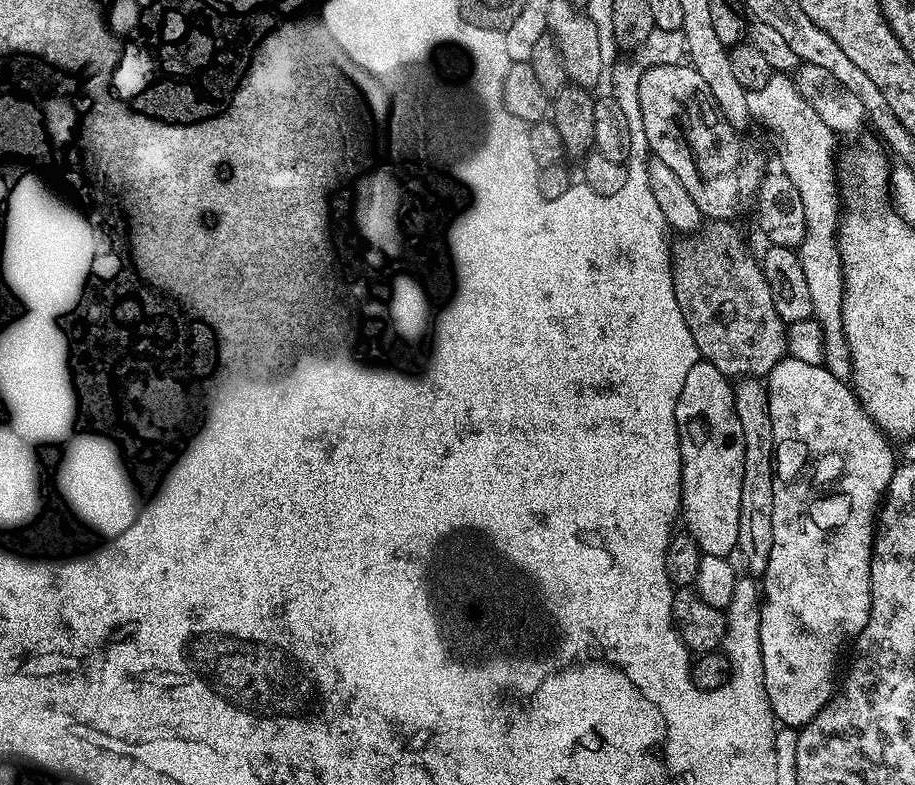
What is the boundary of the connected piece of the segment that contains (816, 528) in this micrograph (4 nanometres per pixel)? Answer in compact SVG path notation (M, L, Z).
M789 355L780 360L778 366L766 377L768 401L770 402L771 424L775 438L775 476L774 476L774 546L770 546L770 558L762 577L762 603L758 608L758 643L762 654L765 678L765 699L780 720L783 727L801 728L820 713L832 699L836 690L836 655L844 643L855 641L863 628L868 625L872 605L872 541L881 503L890 486L890 478L898 467L898 459L892 453L893 445L880 431L875 421L866 414L860 404L860 397L845 381L838 379L823 363L814 364L811 359L799 361Z

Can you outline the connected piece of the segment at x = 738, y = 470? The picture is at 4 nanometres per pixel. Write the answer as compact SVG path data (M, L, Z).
M697 362L690 366L674 422L680 435L682 454L682 520L688 523L686 532L705 556L731 557L738 545L738 510L742 506L742 422L734 410L734 384L713 364Z

